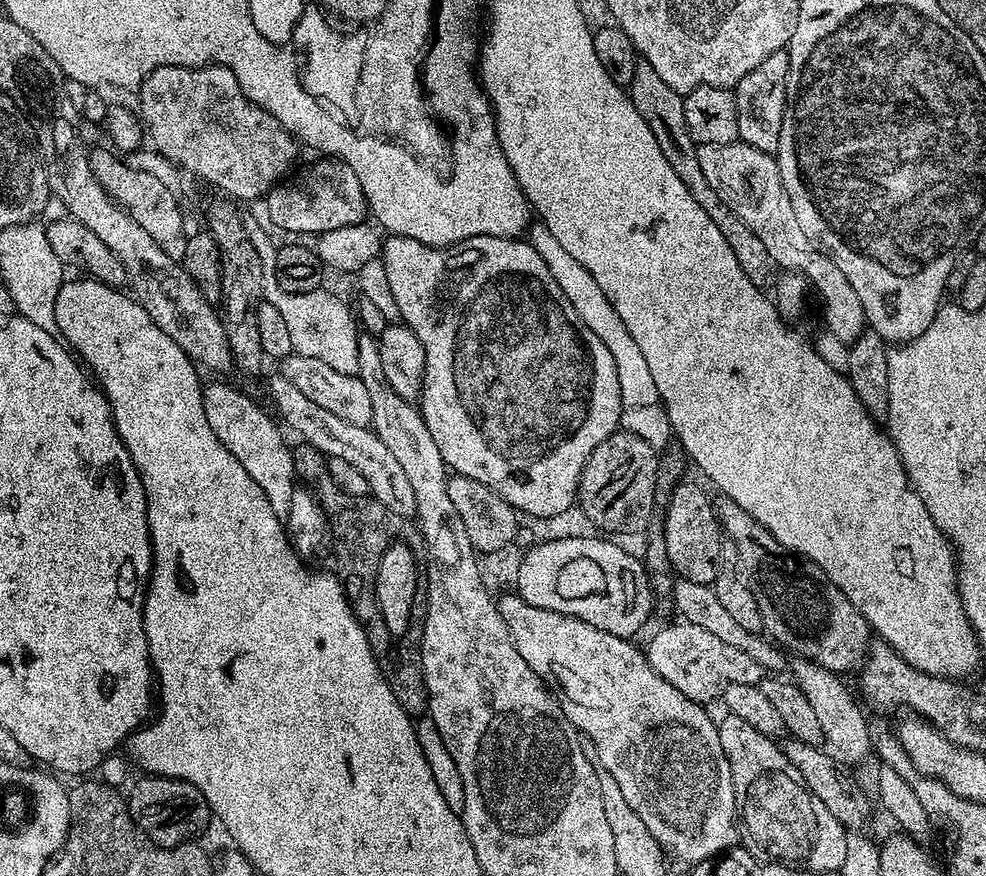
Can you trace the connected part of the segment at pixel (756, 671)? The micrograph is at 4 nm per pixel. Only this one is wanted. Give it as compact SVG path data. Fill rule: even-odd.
M679 622L668 624L661 632L656 632L648 640L646 655L650 666L674 690L682 690L686 698L695 704L711 705L711 700L721 695L728 684L754 684L759 685L765 679L766 670L750 654L744 654L735 646L726 646L715 634L702 630L702 626Z

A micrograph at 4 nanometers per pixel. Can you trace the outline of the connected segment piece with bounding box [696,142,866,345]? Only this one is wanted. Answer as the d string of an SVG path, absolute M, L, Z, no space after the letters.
M743 142L726 146L702 144L697 147L696 153L698 166L702 166L706 182L714 186L714 194L718 194L728 209L738 214L738 218L742 218L742 222L746 222L746 226L758 234L773 265L780 270L799 272L811 287L812 284L816 287L824 303L823 327L840 342L846 345L854 343L858 334L866 330L862 298L854 294L854 286L850 286L846 274L834 266L831 258L801 234L798 218L781 186L773 153L754 150L754 146Z

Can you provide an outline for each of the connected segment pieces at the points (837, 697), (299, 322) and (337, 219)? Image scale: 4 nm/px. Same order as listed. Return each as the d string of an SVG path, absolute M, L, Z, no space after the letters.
M796 658L791 661L791 664L790 679L792 683L800 687L802 694L806 694L810 707L814 709L814 715L818 717L818 722L822 725L824 744L831 746L848 762L860 760L868 751L873 751L874 736L870 730L868 733L868 720L864 717L863 710L856 705L855 700L848 693L847 686L840 681L843 679L837 673L826 670L809 660Z
M266 246L261 247L260 257L262 258L264 296L267 303L278 306L282 319L286 321L293 353L298 356L305 356L306 358L319 358L321 362L326 362L326 366L338 370L338 374L356 375L356 371L358 370L358 321L353 309L351 307L348 309L334 293L324 292L325 290L303 292L302 294L294 294L293 292L282 290L282 286L278 286L278 282L276 281L276 257L273 249L271 247L268 249Z
M335 158L317 160L320 161L302 169L297 176L292 174L277 182L263 197L262 205L268 211L268 220L274 227L284 232L319 234L347 224L365 223L369 215L368 203L354 170Z

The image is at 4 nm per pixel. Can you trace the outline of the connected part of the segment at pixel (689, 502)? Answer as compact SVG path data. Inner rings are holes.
M690 480L683 481L672 492L662 519L667 557L673 571L690 582L713 585L720 565L724 536L711 498L709 500L707 494Z

